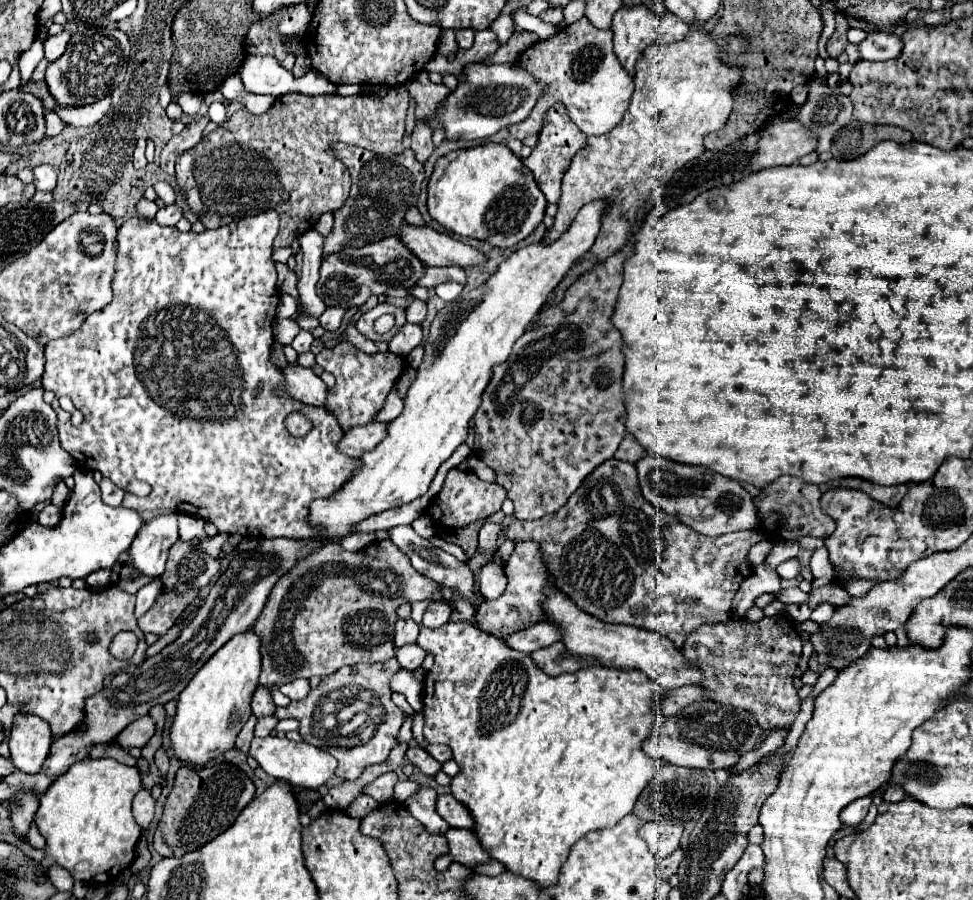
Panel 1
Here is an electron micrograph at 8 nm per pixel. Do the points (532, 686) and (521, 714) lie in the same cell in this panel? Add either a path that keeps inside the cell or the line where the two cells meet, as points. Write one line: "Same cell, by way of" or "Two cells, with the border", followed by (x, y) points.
Same cell, by way of (527, 703)

